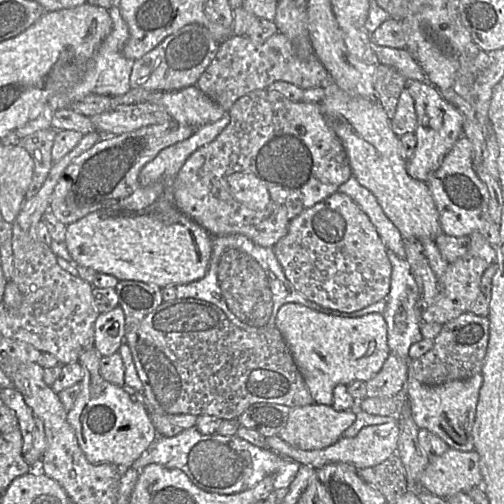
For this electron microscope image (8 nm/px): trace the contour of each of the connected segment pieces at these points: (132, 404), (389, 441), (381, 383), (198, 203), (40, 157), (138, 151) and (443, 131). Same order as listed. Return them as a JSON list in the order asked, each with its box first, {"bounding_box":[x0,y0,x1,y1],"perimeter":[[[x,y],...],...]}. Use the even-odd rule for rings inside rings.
[{"bounding_box":[67,346,159,468],"perimeter":[[[94,346],[81,355],[81,392],[73,408],[67,412],[67,420],[91,464],[111,463],[118,468],[129,468],[156,442],[159,434],[144,404],[133,399],[122,387],[103,379],[100,374],[102,357]]]},{"bounding_box":[265,421,400,470],"perimeter":[[[396,421],[385,424],[371,425],[362,428],[359,433],[352,437],[341,437],[336,443],[319,450],[300,450],[287,444],[279,436],[265,438],[268,449],[280,455],[288,461],[296,461],[301,465],[309,465],[314,470],[331,463],[352,464],[358,470],[376,466],[391,455],[396,454],[397,444],[400,435],[399,424]]]},{"bounding_box":[366,355,410,397],"perimeter":[[[390,355],[382,369],[366,385],[366,397],[395,397],[404,392],[409,377],[410,360]]]},{"bounding_box":[173,89,353,248],"perimeter":[[[260,89],[239,98],[226,114],[230,117],[226,128],[212,142],[196,150],[173,180],[174,203],[212,236],[240,234],[262,247],[273,248],[286,236],[295,217],[339,192],[339,187],[353,176],[347,153],[327,122],[321,103],[293,102],[278,92]],[[241,172],[253,174],[267,187],[270,201],[262,211],[253,210],[234,198],[229,178]]]},{"bounding_box":[19,127,57,199],"perimeter":[[[49,127],[19,141],[19,145],[27,150],[34,162],[32,180],[25,194],[26,199],[38,193],[54,164],[51,150],[57,132],[54,128]]]},{"bounding_box":[49,119,198,225],"perimeter":[[[170,119],[163,124],[106,136],[64,170],[51,196],[49,211],[59,222],[68,225],[98,210],[130,211],[151,205],[164,194],[167,186],[163,182],[141,186],[138,180],[140,171],[161,150],[191,137],[198,128]]]},{"bounding_box":[406,81,464,182],"perimeter":[[[408,81],[407,91],[415,104],[417,128],[414,134],[417,145],[413,156],[406,161],[406,170],[413,179],[427,182],[456,141],[463,136],[464,119],[460,110],[448,102],[438,88],[427,81]]]}]

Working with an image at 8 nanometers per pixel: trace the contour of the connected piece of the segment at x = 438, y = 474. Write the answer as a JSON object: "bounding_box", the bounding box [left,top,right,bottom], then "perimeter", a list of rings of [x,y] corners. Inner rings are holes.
{"bounding_box":[421,449,482,498],"perimeter":[[[450,449],[428,462],[421,476],[421,488],[441,498],[482,485],[479,454]]]}

